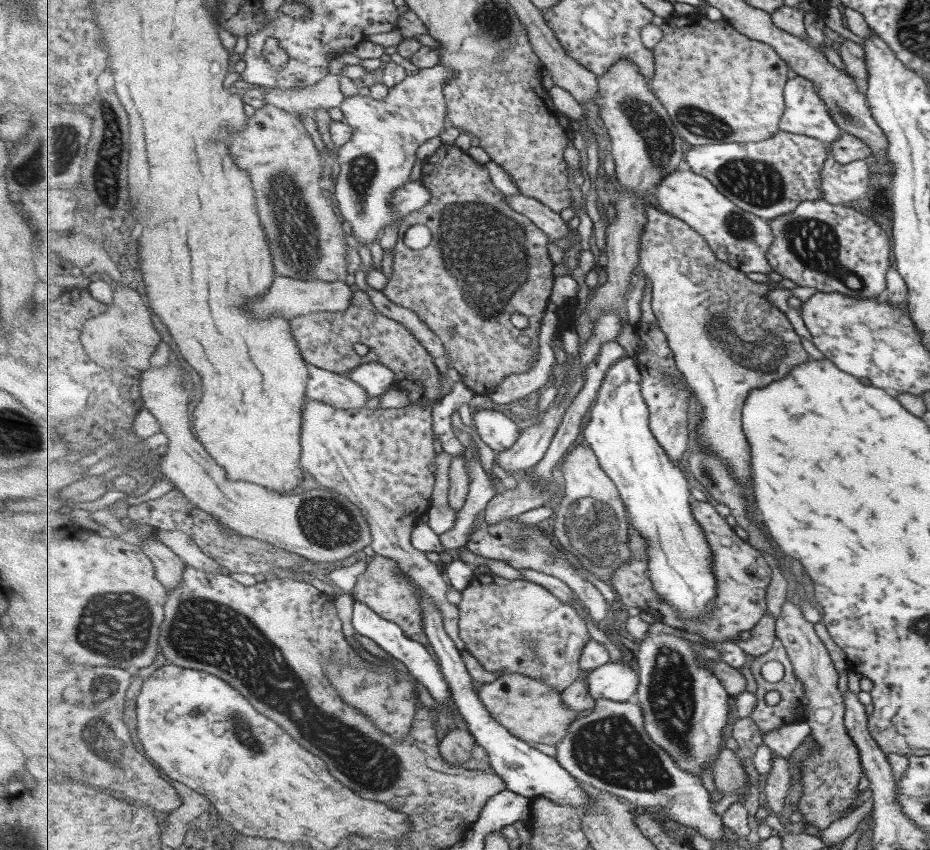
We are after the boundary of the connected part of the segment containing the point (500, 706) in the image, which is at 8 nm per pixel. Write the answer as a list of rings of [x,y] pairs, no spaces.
[[[502,674],[490,683],[472,680],[472,685],[492,717],[518,739],[556,746],[577,720],[577,711],[568,707],[568,703],[564,702],[563,694],[556,690],[555,686],[549,686],[547,682],[528,675]]]

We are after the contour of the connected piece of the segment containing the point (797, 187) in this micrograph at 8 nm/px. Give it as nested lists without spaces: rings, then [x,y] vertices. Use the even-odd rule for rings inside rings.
[[[780,130],[761,142],[692,146],[686,153],[684,166],[706,176],[743,210],[771,220],[792,213],[802,202],[821,199],[819,170],[825,160],[826,146],[820,139]]]

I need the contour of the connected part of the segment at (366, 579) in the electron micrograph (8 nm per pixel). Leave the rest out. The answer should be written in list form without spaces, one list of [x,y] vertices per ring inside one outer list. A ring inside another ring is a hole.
[[[379,554],[368,559],[368,562],[366,571],[359,576],[357,584],[351,592],[353,598],[364,602],[381,618],[397,623],[409,638],[419,641],[433,652],[428,633],[424,629],[424,607],[420,600],[421,589],[415,583],[411,583],[407,579],[407,575],[403,575],[399,562]]]

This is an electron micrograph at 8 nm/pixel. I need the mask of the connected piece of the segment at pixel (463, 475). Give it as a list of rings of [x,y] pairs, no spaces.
[[[453,456],[451,458],[448,480],[447,503],[451,509],[459,512],[467,506],[470,493],[470,474],[466,468],[465,456]]]

